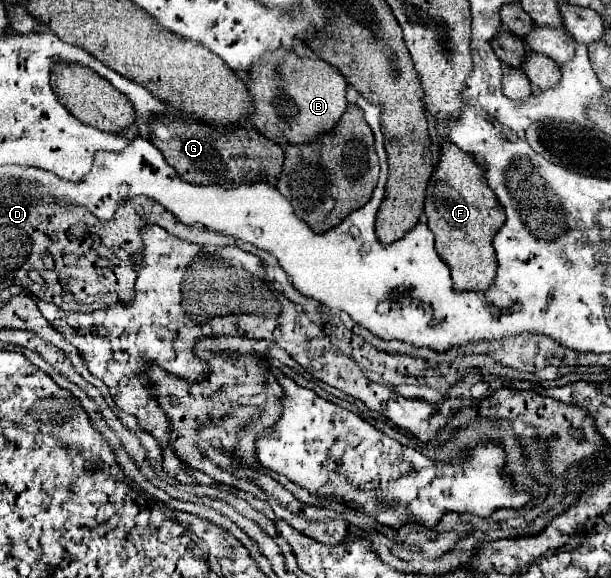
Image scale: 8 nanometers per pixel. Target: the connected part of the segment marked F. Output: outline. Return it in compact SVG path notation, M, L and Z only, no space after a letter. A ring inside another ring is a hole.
M444 142L440 150L440 160L426 186L424 212L428 216L428 228L436 236L436 250L452 270L454 288L486 290L494 282L496 272L492 238L502 228L506 214L488 186L482 166L454 142Z

